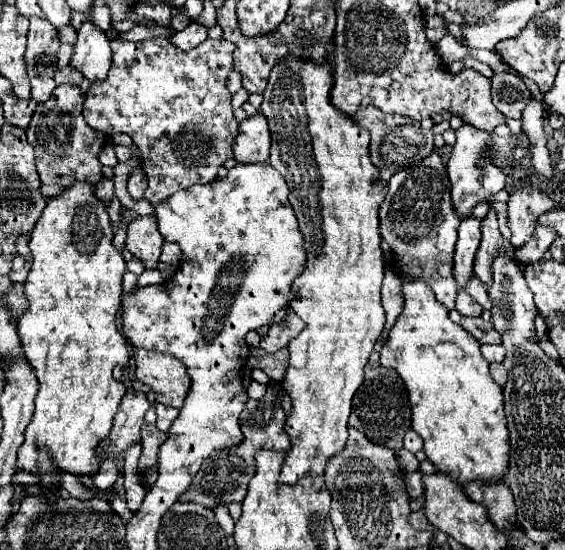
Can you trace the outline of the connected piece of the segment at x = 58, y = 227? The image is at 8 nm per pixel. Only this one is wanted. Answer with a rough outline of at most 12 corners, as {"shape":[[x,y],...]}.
{"shape":[[93,184],[29,238],[17,470],[97,474],[127,392],[127,268]]}

